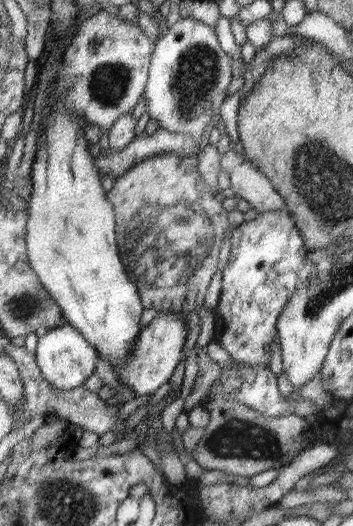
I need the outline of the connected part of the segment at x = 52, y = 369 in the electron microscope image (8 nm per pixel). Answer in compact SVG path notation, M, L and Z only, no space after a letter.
M68 323L47 330L45 335L38 337L34 354L43 378L55 388L68 390L85 386L96 374L98 351Z

